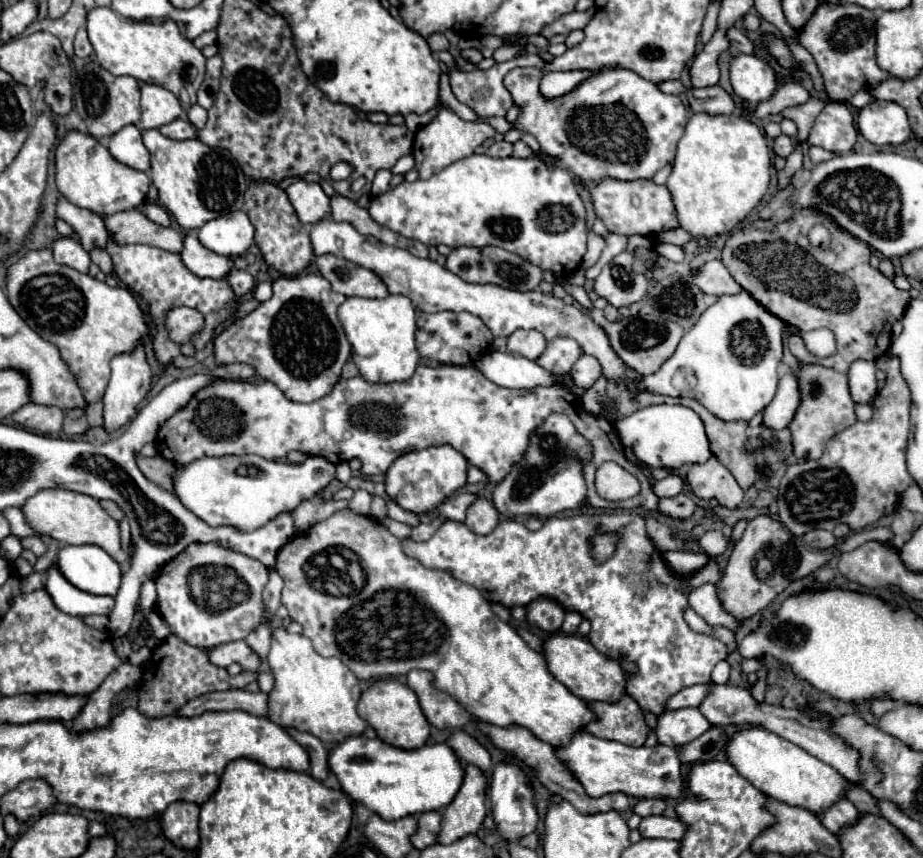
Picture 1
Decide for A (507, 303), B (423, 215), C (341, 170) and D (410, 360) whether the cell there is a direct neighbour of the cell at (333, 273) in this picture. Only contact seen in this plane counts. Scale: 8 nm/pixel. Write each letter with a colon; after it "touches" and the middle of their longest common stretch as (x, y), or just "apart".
A: touches (360, 266)
B: apart
C: apart
D: touches (368, 297)

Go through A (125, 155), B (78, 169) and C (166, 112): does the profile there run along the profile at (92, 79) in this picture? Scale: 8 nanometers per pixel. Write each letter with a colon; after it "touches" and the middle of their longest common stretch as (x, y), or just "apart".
A: touches (122, 128)
B: touches (91, 134)
C: touches (140, 104)

